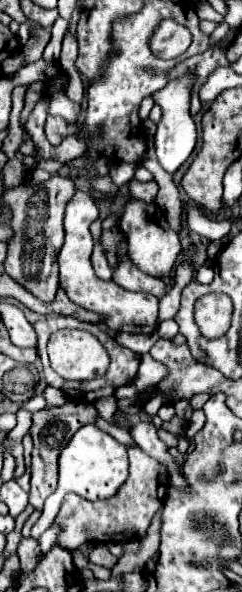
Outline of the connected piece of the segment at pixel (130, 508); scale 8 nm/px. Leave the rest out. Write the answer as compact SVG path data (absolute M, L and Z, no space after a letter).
M128 446L128 456L130 456L130 476L126 484L118 490L118 496L114 500L98 500L98 502L88 502L82 500L80 496L68 494L62 502L62 508L54 520L54 524L60 526L60 534L56 544L66 550L76 550L80 544L88 542L126 542L134 540L134 536L142 538L146 534L146 528L150 526L150 512L158 512L158 506L162 500L158 498L158 488L150 486L150 480L162 480L166 474L166 468L150 458L142 448L138 446Z

